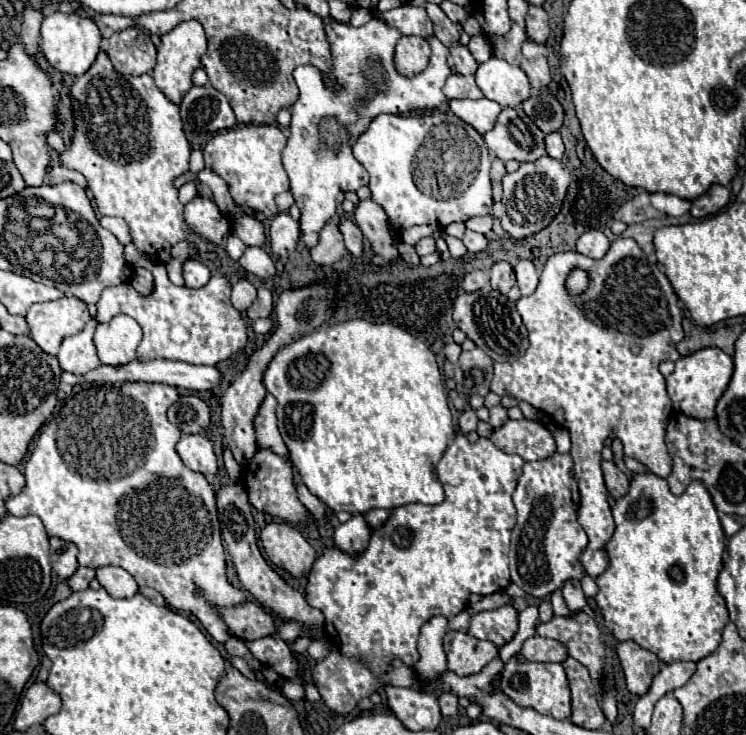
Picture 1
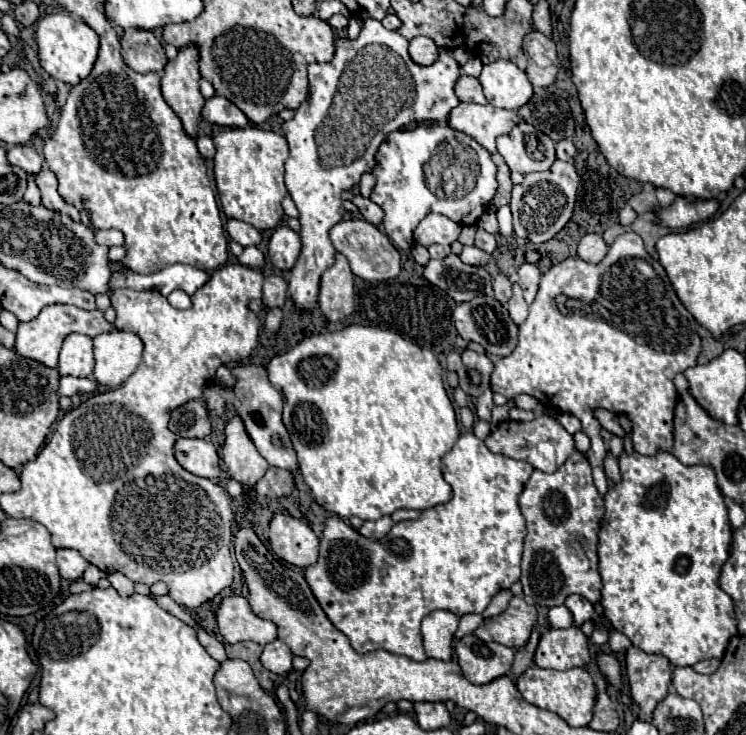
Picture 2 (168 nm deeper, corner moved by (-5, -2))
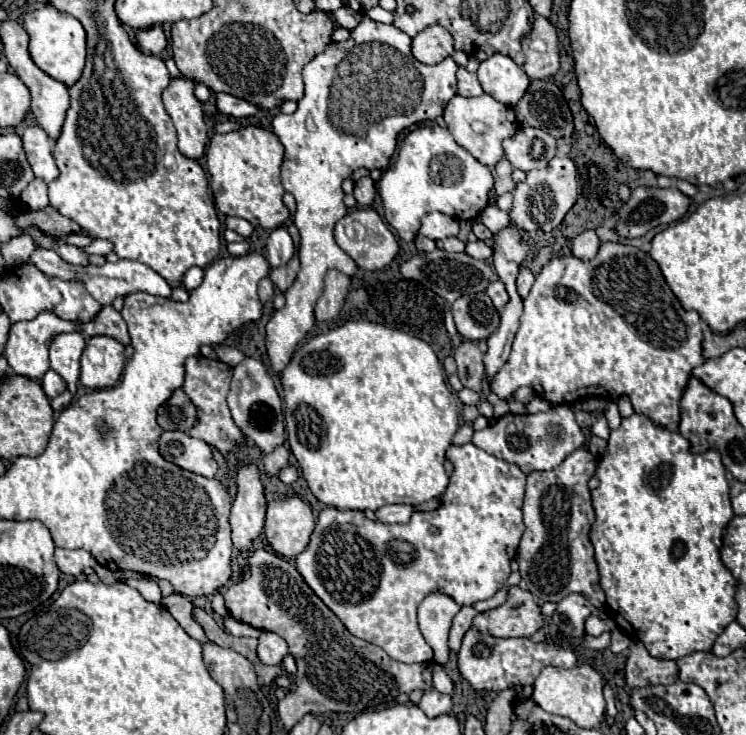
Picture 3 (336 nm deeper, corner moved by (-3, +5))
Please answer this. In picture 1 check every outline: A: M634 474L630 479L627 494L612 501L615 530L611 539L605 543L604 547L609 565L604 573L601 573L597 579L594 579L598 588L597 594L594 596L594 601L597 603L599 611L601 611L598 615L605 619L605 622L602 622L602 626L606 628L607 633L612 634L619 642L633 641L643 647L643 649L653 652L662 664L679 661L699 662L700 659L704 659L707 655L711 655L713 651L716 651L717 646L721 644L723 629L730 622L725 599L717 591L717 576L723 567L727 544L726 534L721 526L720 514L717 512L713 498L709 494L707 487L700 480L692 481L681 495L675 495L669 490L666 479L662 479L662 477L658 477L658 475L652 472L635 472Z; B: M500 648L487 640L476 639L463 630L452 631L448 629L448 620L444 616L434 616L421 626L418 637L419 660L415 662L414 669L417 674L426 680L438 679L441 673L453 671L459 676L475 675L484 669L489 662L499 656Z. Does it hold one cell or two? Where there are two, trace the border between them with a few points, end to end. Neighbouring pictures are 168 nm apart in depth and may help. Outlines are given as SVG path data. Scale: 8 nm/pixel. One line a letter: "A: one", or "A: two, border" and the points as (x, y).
A: one
B: two, border (448, 629), (442, 638), (446, 667), (448, 669)

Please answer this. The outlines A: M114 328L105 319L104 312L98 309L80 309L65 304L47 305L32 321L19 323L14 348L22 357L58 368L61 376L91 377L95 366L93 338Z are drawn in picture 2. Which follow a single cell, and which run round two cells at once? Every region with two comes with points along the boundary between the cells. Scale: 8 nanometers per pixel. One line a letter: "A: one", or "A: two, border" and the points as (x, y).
A: two, border (92, 338), (79, 332), (68, 334), (62, 341), (57, 367)

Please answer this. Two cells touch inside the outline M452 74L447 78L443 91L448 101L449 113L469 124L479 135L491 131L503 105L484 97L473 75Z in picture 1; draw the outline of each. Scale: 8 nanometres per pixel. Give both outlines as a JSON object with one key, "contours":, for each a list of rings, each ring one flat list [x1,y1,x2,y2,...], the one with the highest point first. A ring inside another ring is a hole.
{"contours":[[[452,74,447,78,443,91,447,99,481,99,484,97,481,89,475,83,473,75]],[[483,97,481,99,451,99,448,101,449,113,469,124,479,135,491,131,496,124,503,105]]]}

